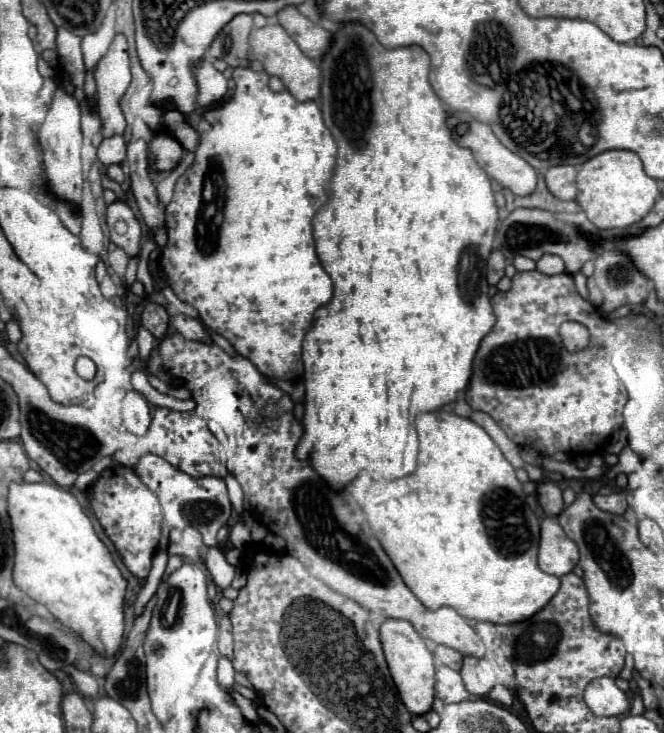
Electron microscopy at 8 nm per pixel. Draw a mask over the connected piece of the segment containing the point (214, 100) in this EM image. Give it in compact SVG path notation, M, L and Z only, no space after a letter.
M206 59L196 65L194 73L196 73L196 81L198 81L198 91L200 91L198 105L204 107L204 109L218 105L228 91L224 75L220 71L216 71L212 67L212 63L206 61Z

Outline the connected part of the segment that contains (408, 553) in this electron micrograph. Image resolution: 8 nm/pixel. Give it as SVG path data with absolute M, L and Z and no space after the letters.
M448 411L424 413L416 417L416 431L420 439L416 471L396 481L376 483L362 507L386 555L426 609L452 607L466 619L496 625L512 625L534 617L558 593L560 579L540 571L536 563L540 523L532 509L528 509L514 467L472 419Z

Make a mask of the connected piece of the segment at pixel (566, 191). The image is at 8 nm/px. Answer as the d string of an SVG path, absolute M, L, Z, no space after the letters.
M558 165L558 167L550 167L544 173L548 191L558 197L558 199L576 199L576 167L572 165Z

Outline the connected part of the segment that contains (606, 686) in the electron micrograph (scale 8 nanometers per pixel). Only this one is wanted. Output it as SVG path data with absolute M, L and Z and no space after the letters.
M598 677L588 683L584 701L594 715L600 717L616 717L628 711L630 699L624 691L620 691L612 677Z

